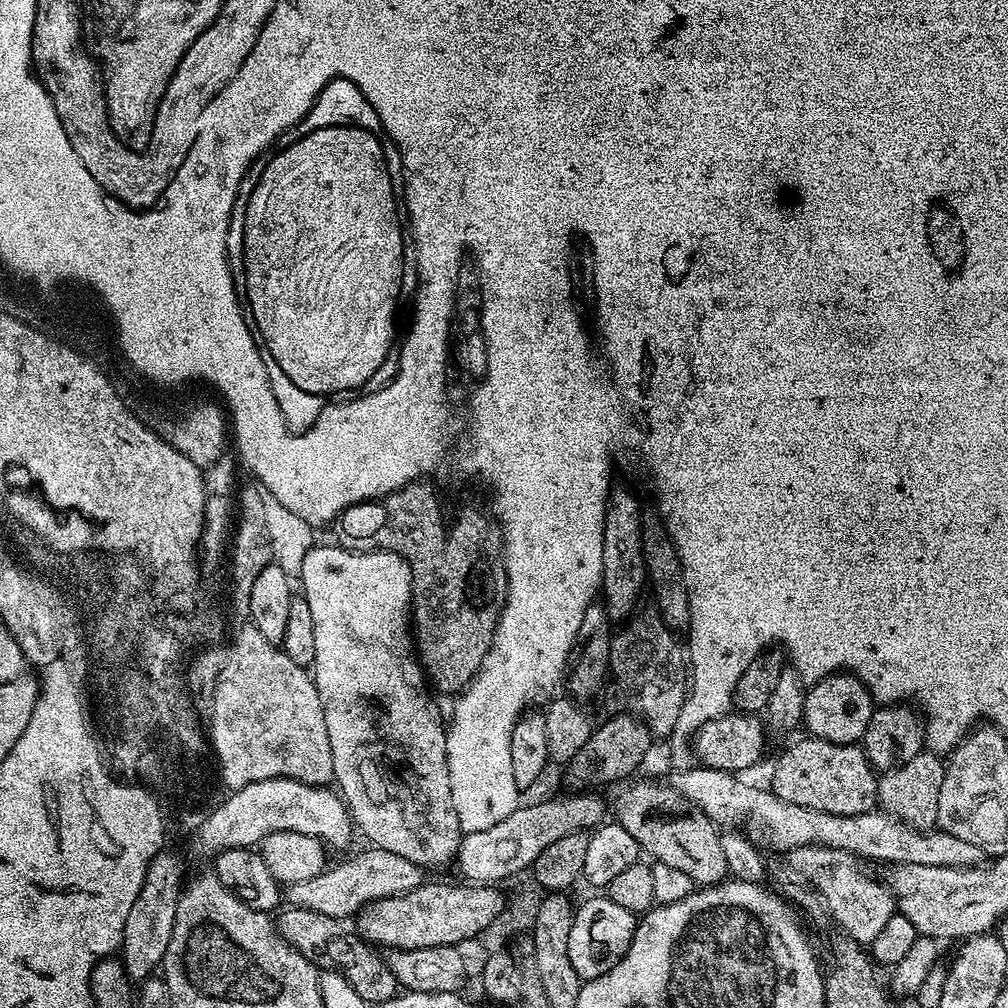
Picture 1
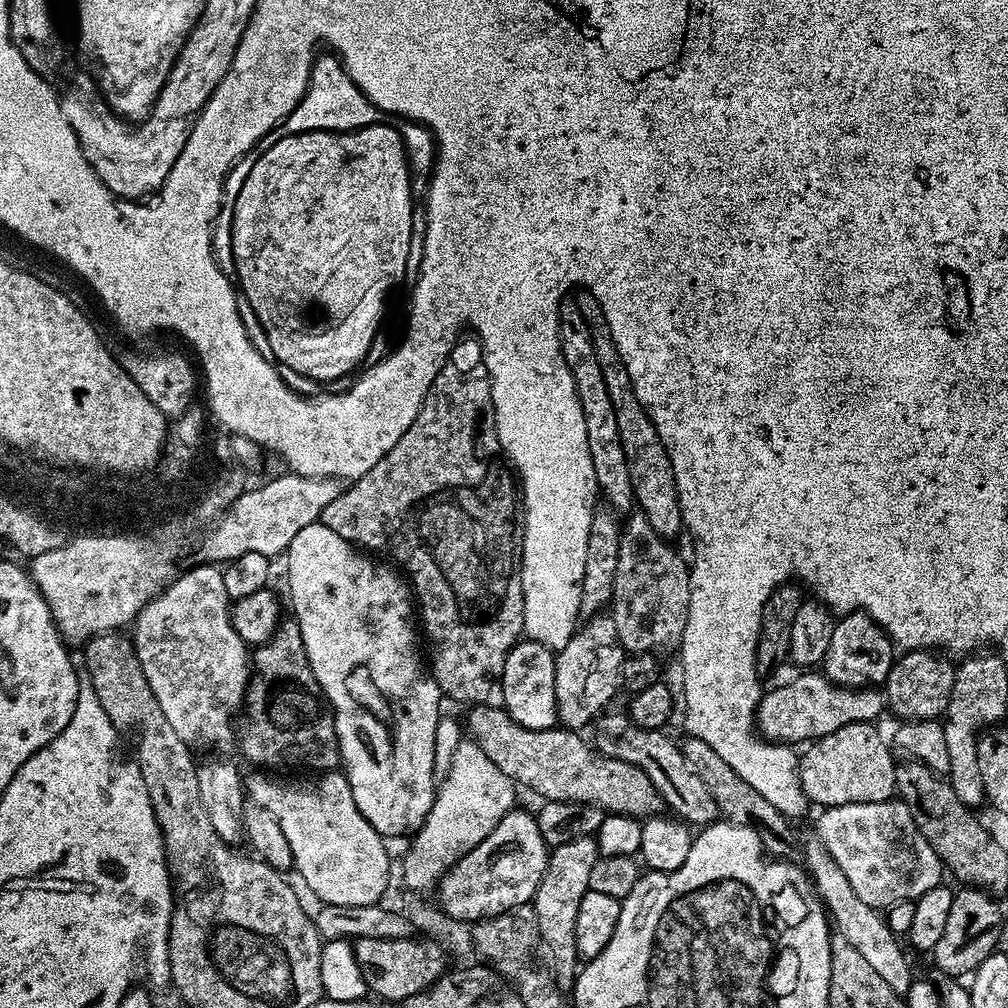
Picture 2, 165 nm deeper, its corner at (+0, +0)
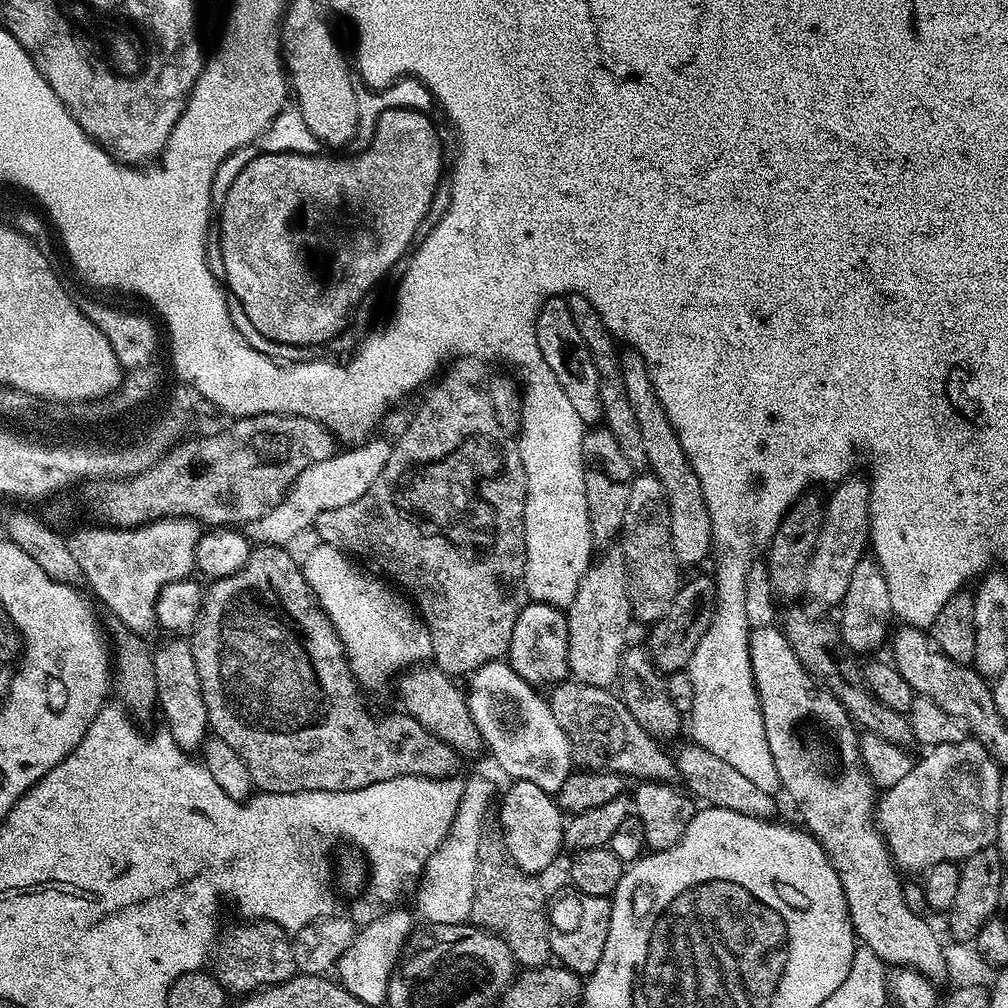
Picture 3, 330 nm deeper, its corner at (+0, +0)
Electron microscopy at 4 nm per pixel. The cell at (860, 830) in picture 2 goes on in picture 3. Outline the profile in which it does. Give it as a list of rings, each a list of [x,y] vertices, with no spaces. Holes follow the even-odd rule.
[[[971,738],[937,744],[925,752],[902,782],[883,789],[874,813],[893,861],[905,873],[923,874],[938,862],[963,862],[974,850],[996,843],[1001,765]]]

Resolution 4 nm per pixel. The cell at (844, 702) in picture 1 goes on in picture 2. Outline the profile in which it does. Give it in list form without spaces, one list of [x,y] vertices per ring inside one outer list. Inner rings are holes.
[[[849,612],[847,616],[839,617],[833,623],[830,634],[830,644],[826,649],[822,671],[829,680],[833,680],[843,688],[870,688],[885,683],[894,663],[894,645],[888,635],[883,632],[874,618],[864,612]]]

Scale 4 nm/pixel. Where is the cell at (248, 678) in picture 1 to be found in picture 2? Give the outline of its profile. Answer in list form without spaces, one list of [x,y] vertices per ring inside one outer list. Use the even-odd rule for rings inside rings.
[[[200,564],[187,569],[162,595],[152,599],[132,624],[133,648],[139,665],[162,714],[169,720],[178,738],[189,746],[212,746],[222,754],[235,749],[236,730],[230,724],[230,714],[243,707],[251,679],[250,652],[230,624],[231,605],[223,569],[219,565]]]

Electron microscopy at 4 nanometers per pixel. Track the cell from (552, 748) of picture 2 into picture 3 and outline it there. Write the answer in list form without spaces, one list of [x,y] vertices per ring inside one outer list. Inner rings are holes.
[[[413,666],[399,680],[403,711],[413,716],[426,730],[430,730],[430,734],[434,734],[461,754],[481,751],[484,748],[478,726],[474,726],[474,718],[470,718],[467,699],[462,695],[461,689],[460,692],[456,689],[457,681],[453,677],[435,666]]]

